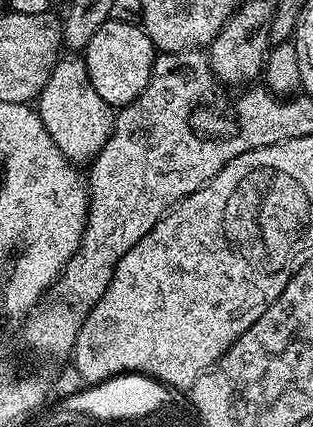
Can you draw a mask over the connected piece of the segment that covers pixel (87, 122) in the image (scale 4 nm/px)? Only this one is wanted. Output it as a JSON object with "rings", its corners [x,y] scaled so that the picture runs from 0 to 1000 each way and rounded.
{"rings":[[[208,126],[185,138],[163,183],[150,183],[150,201],[137,201],[112,237],[112,251],[137,295],[150,295],[150,314],[163,314],[163,333],[176,333],[195,358],[249,389],[294,377],[361,311],[364,255],[329,239],[304,201],[291,201],[278,155],[256,129]]]}

